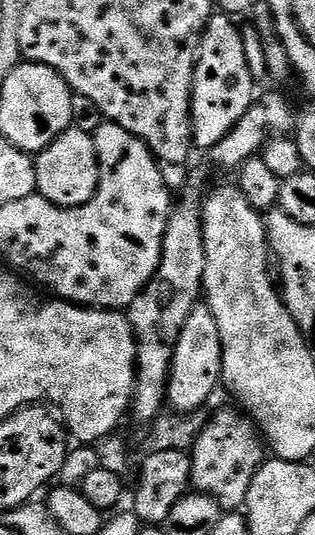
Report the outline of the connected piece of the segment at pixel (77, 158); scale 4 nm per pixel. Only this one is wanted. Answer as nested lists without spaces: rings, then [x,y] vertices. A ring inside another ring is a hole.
[[[70,126],[55,138],[55,142],[36,153],[35,178],[37,192],[54,208],[78,208],[91,202],[101,181],[96,139],[90,133]]]

